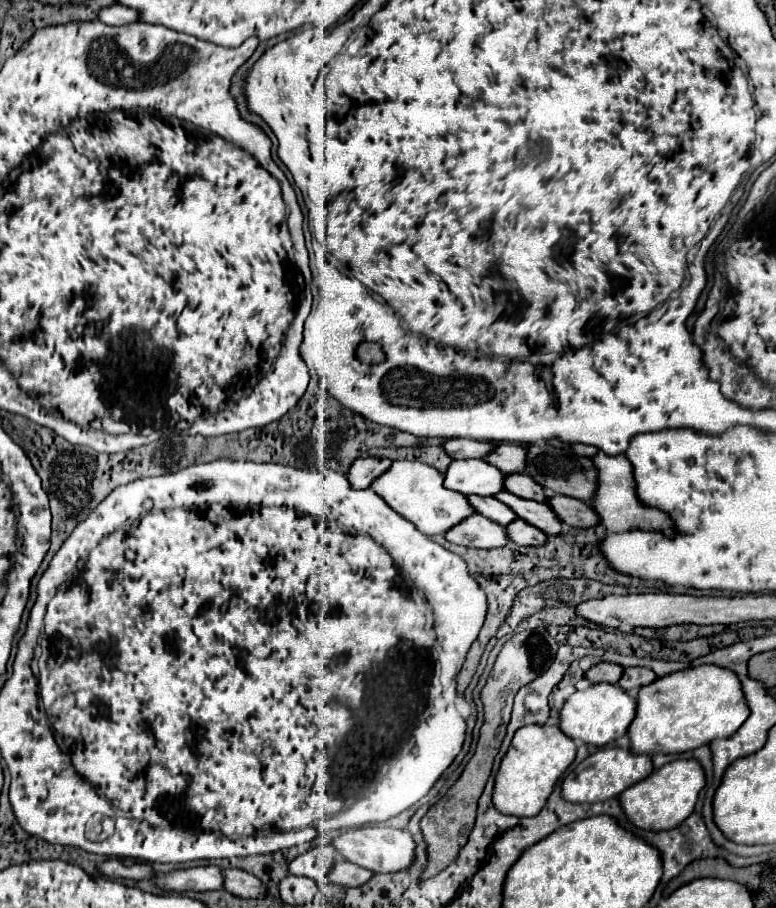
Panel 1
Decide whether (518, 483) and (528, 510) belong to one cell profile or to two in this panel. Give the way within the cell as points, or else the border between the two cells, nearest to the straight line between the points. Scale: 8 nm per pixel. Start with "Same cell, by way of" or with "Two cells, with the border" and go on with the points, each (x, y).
Two cells, with the border (504, 489), (511, 494), (515, 494), (515, 496), (519, 496), (519, 498), (546, 503)

